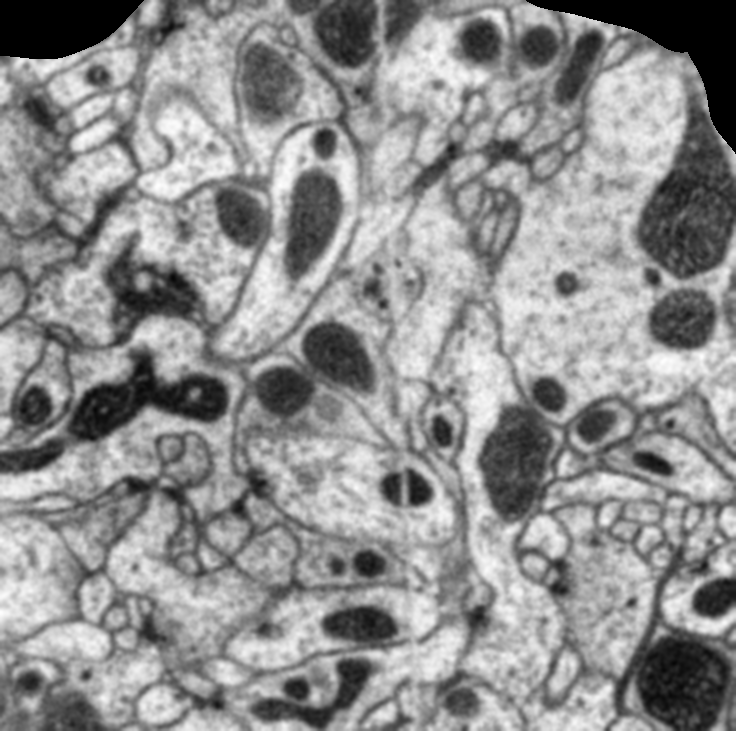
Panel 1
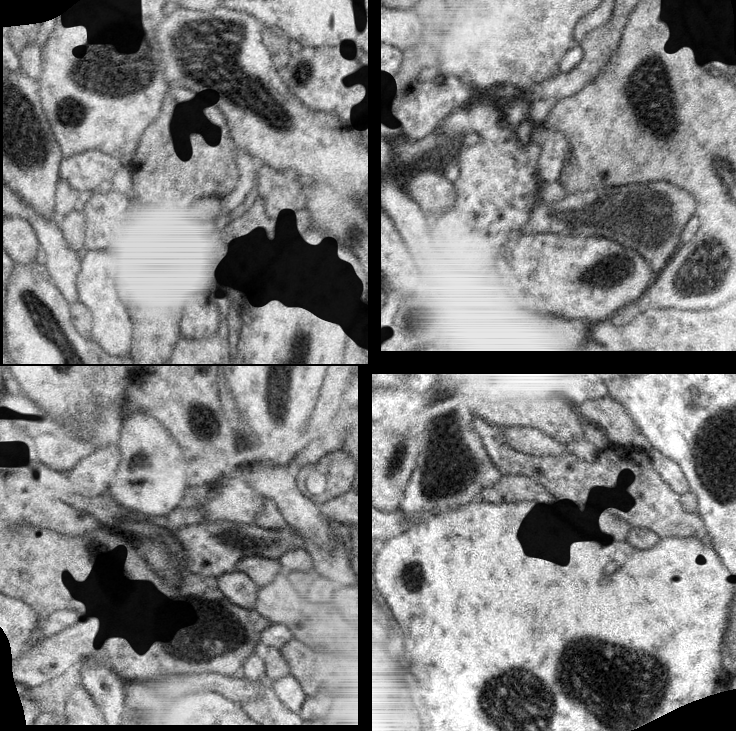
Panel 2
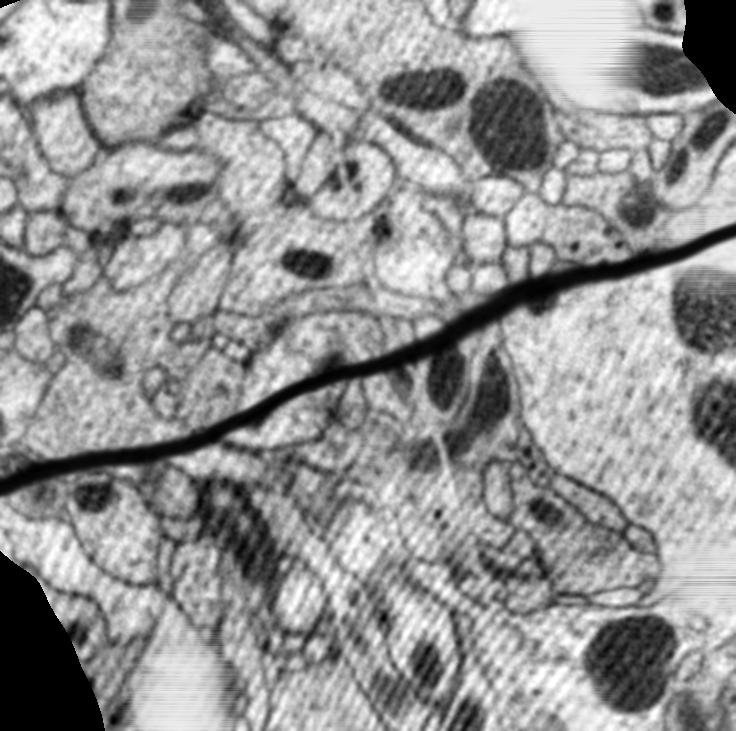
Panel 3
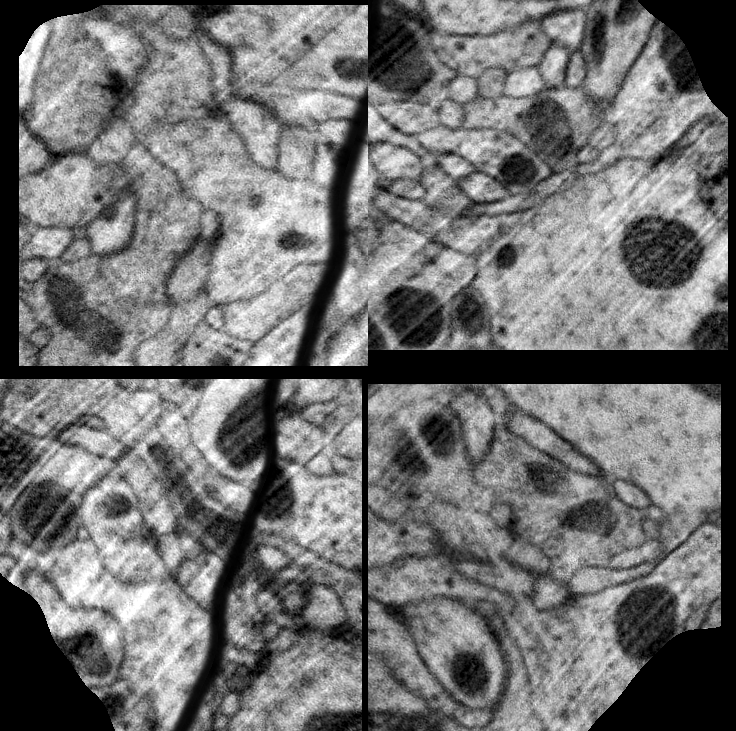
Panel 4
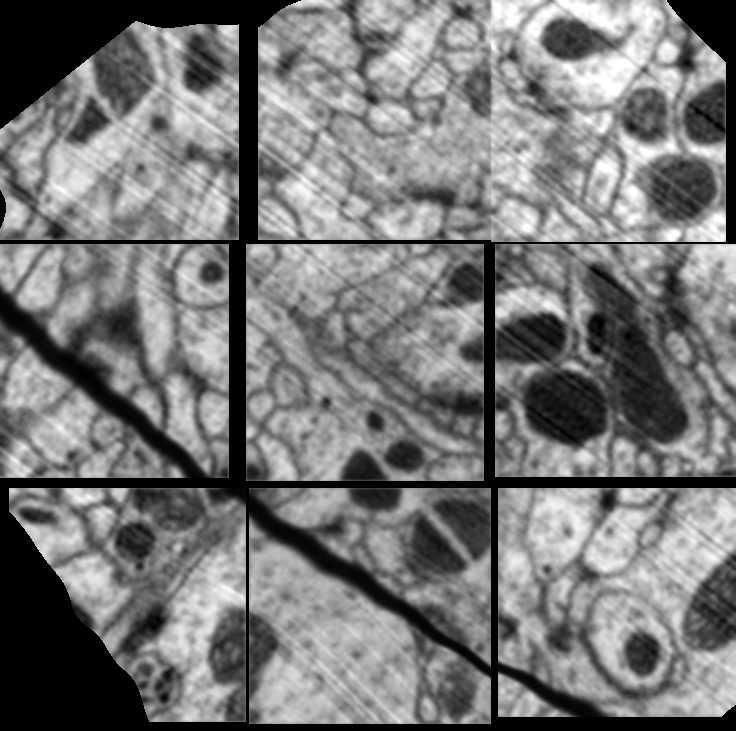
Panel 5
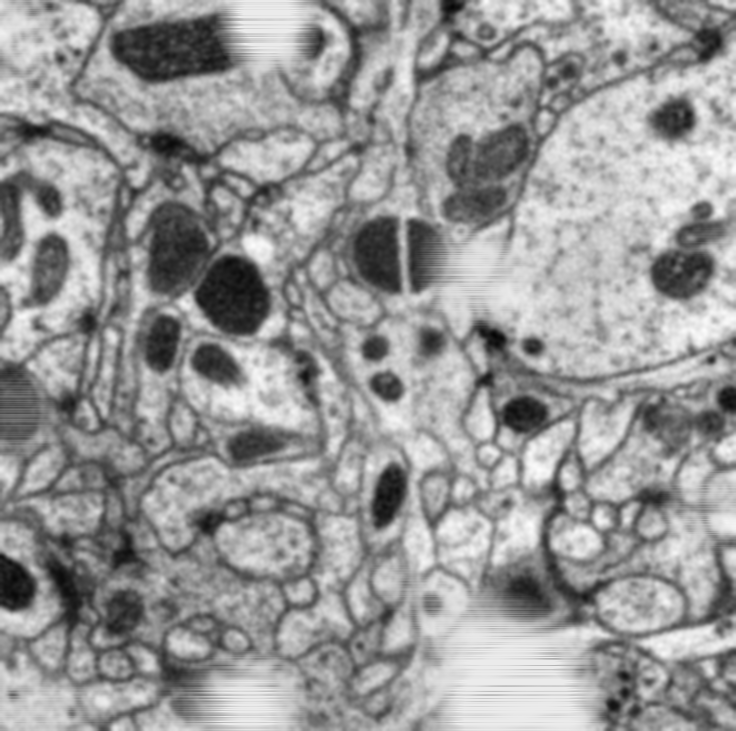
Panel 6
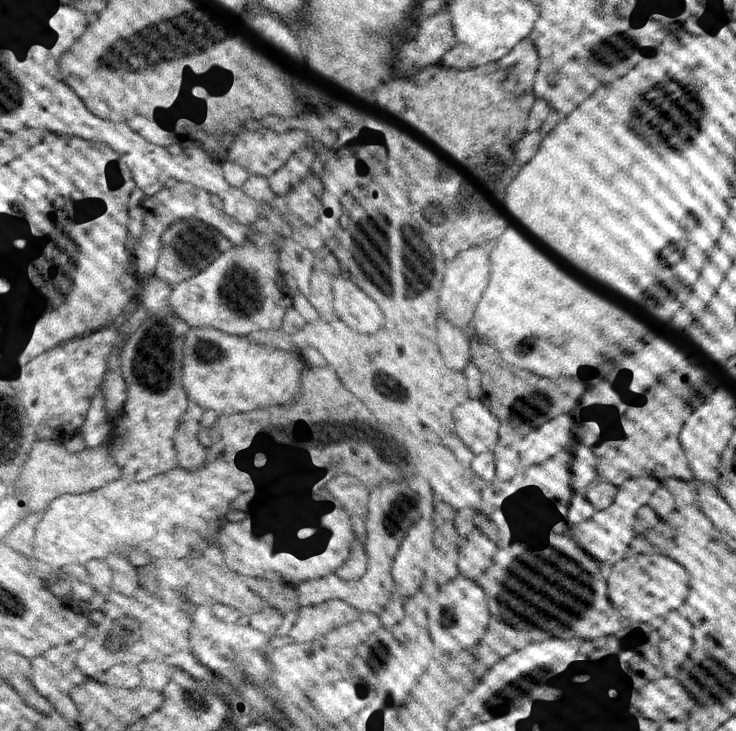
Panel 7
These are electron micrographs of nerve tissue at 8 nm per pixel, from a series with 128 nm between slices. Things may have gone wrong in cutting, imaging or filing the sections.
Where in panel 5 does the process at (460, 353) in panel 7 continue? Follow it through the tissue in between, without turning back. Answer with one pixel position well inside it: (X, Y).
(383, 547)

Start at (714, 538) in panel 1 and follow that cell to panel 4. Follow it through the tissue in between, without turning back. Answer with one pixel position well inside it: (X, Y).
(524, 43)

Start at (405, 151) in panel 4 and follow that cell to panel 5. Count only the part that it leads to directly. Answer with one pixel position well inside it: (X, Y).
(213, 412)

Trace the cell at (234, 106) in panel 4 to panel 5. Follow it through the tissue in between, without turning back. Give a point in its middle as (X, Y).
(269, 215)

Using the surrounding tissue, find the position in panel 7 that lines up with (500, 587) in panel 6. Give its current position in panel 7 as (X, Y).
(514, 586)

